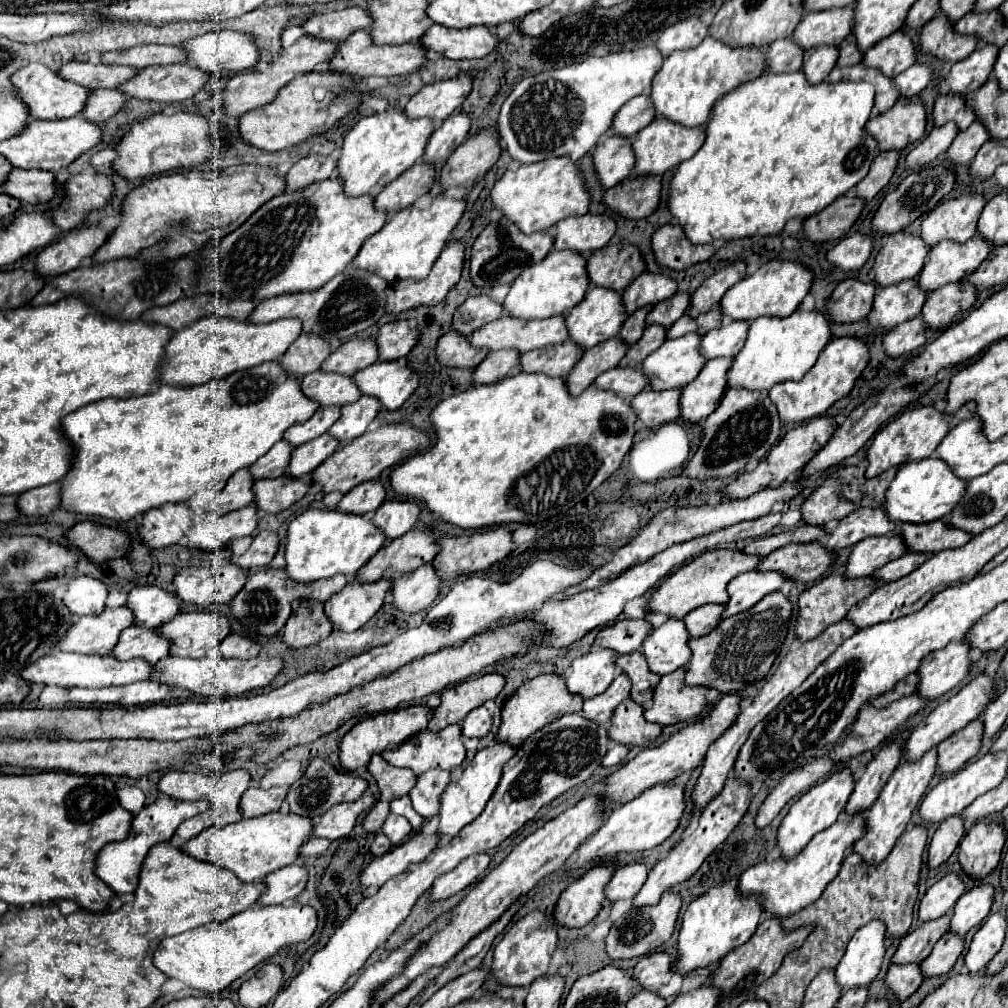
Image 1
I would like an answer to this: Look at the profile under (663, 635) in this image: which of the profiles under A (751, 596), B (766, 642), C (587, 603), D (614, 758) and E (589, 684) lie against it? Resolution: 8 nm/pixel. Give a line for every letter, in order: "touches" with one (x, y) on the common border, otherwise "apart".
A: apart
B: touches (690, 652)
C: apart
D: apart
E: apart

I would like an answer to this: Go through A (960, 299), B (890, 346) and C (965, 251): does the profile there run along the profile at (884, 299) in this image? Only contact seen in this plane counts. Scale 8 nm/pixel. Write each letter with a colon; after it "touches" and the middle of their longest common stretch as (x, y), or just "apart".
A: touches (923, 304)
B: touches (901, 323)
C: touches (919, 286)

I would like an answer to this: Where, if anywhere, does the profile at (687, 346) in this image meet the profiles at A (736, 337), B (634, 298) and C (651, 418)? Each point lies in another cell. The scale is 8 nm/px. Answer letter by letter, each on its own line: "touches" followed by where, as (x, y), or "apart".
A: touches (699, 352)
B: apart
C: touches (663, 389)

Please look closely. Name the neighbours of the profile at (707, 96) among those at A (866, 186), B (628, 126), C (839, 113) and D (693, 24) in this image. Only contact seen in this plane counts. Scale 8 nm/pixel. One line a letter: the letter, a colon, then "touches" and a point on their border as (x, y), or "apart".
A: apart
B: touches (652, 104)
C: touches (725, 94)
D: touches (688, 49)

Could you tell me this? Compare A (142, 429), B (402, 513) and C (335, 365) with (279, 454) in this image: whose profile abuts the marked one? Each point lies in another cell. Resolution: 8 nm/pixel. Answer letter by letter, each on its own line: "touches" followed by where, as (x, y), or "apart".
A: touches (264, 453)
B: apart
C: apart

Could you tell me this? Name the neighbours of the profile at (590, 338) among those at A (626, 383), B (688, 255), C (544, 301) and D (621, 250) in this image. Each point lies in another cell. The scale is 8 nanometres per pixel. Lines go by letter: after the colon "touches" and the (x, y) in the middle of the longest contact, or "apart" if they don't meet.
A: apart
B: apart
C: touches (580, 301)
D: touches (606, 287)

